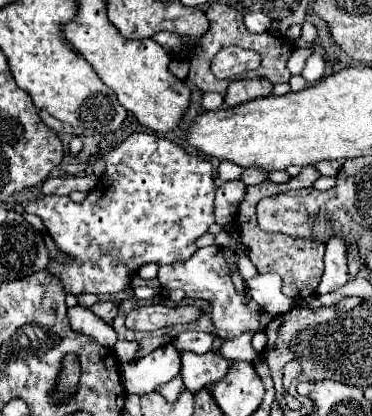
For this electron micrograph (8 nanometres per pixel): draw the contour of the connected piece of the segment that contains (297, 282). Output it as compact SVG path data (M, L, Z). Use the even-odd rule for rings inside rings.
M309 165L303 167L301 173L293 179L289 179L287 183L275 185L269 179L249 187L243 203L239 205L239 215L237 215L237 225L239 231L243 235L243 241L247 245L247 257L251 259L251 263L257 267L257 271L261 274L278 273L283 279L283 295L291 297L291 299L307 299L311 295L315 295L319 279L323 275L323 245L313 243L313 241L305 241L305 239L293 239L287 235L263 235L261 229L257 227L257 217L255 217L255 205L263 199L263 197L271 197L271 195L279 195L291 189L303 189L303 187L311 187L313 181L319 177L319 171Z

